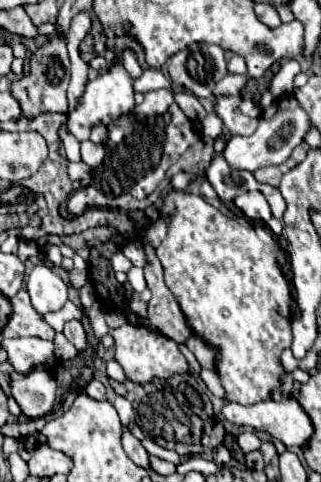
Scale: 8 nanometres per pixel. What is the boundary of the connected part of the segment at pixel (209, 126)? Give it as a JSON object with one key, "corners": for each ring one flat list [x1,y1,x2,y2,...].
{"corners":[[208,114,202,120,202,134,210,136,210,138,218,138,222,132,222,120,216,114]]}

